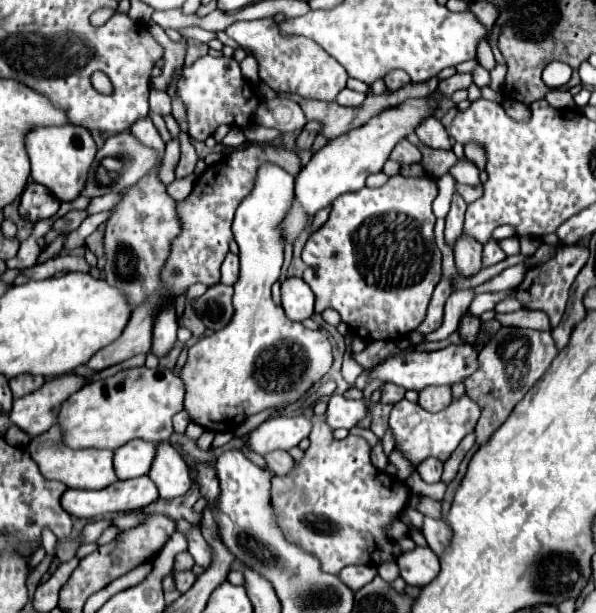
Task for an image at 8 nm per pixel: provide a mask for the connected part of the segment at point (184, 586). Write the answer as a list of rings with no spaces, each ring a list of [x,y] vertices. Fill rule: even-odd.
[[[172,571],[172,575],[176,579],[176,589],[180,593],[186,593],[194,585],[194,581],[196,581],[196,575],[192,571]]]

